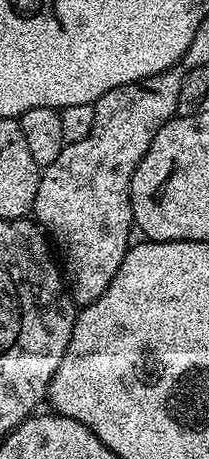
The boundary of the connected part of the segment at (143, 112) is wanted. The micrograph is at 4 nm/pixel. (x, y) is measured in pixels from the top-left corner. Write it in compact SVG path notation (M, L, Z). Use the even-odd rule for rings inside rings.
M176 70L159 72L147 76L141 83L118 86L102 94L102 98L98 98L94 105L94 126L90 134L80 140L65 143L62 154L58 154L58 158L54 158L54 162L50 162L50 166L41 171L38 194L32 207L34 220L50 237L62 261L62 272L66 277L68 290L77 305L93 304L101 296L116 276L116 271L122 266L122 258L129 250L127 239L134 223L132 175L138 162L142 162L146 150L150 150L154 134L158 134L164 123L177 115L176 107L184 81L184 76L178 73Z

